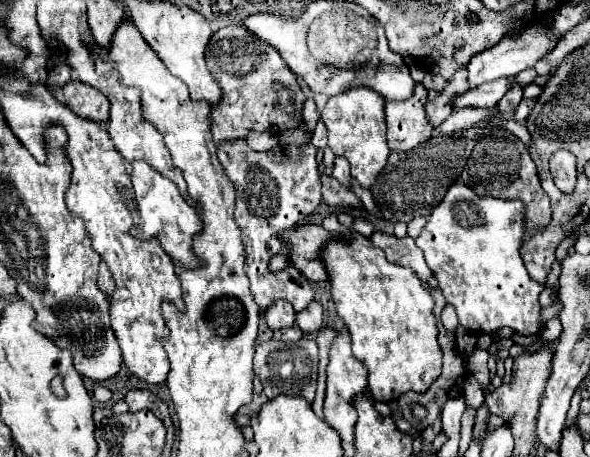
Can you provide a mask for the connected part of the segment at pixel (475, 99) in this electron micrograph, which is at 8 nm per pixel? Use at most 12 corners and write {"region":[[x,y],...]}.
{"region":[[511,78],[487,82],[455,96],[453,110],[479,106],[493,110]]}

